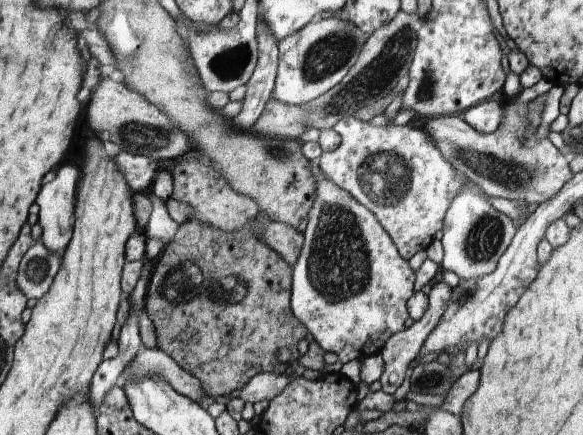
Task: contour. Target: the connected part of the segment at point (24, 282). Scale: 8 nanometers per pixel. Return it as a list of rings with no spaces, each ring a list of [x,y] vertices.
[[[40,241],[25,252],[20,260],[17,273],[17,286],[27,298],[38,300],[49,290],[61,266],[61,255],[49,252]]]

